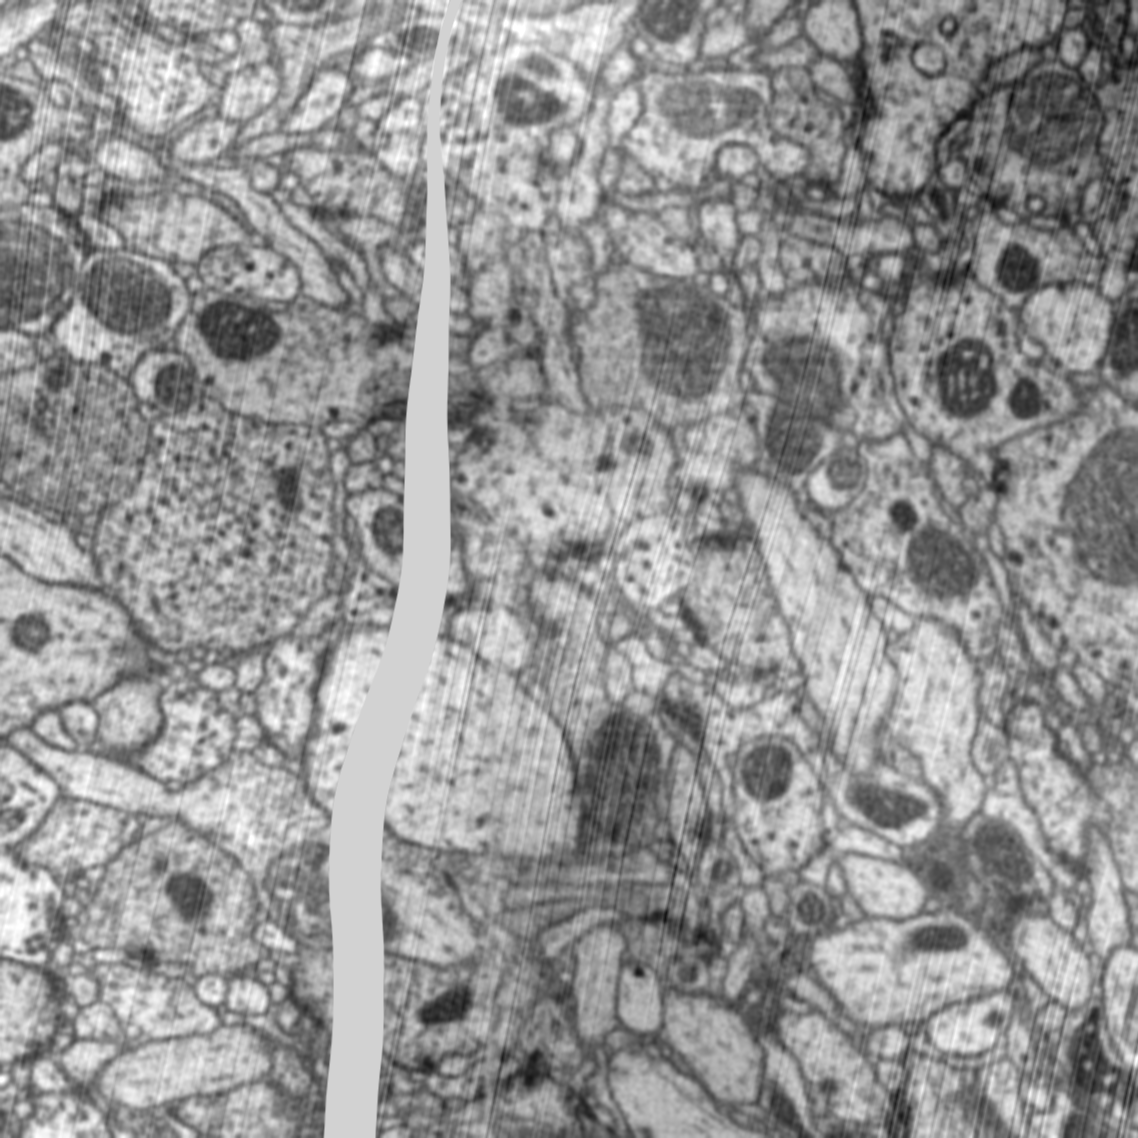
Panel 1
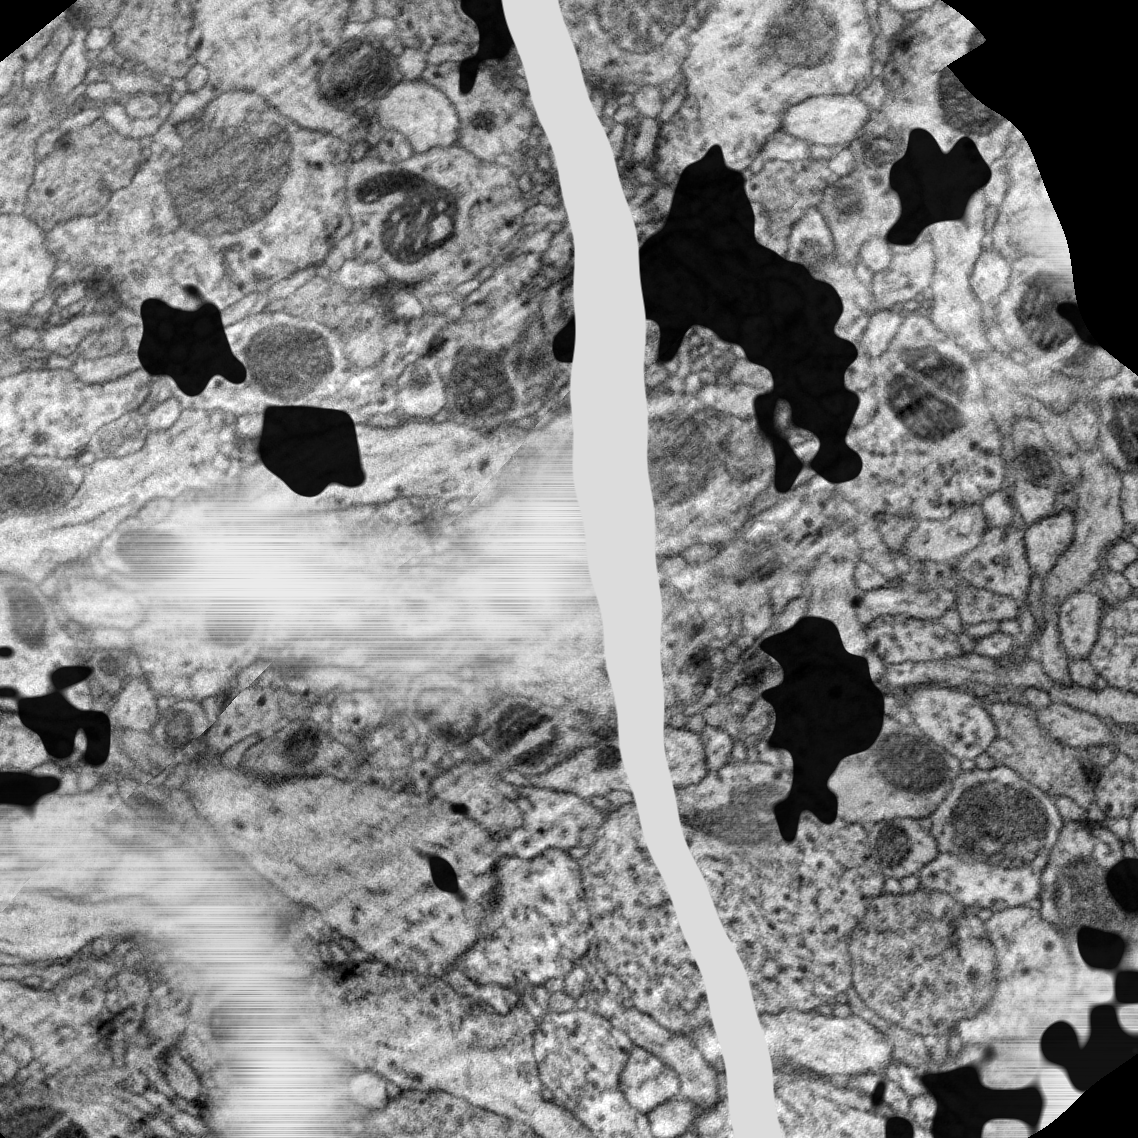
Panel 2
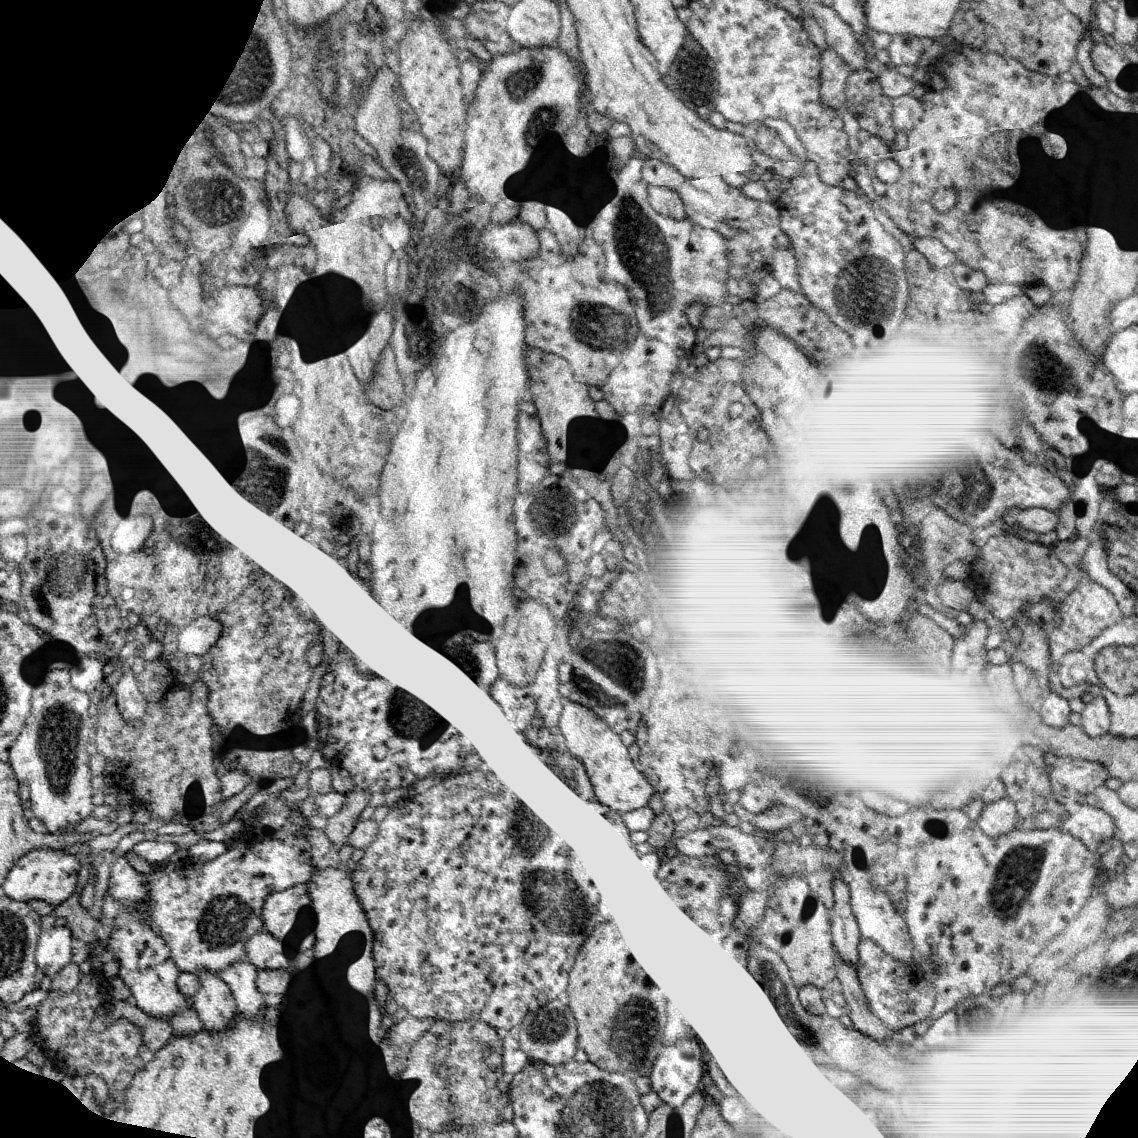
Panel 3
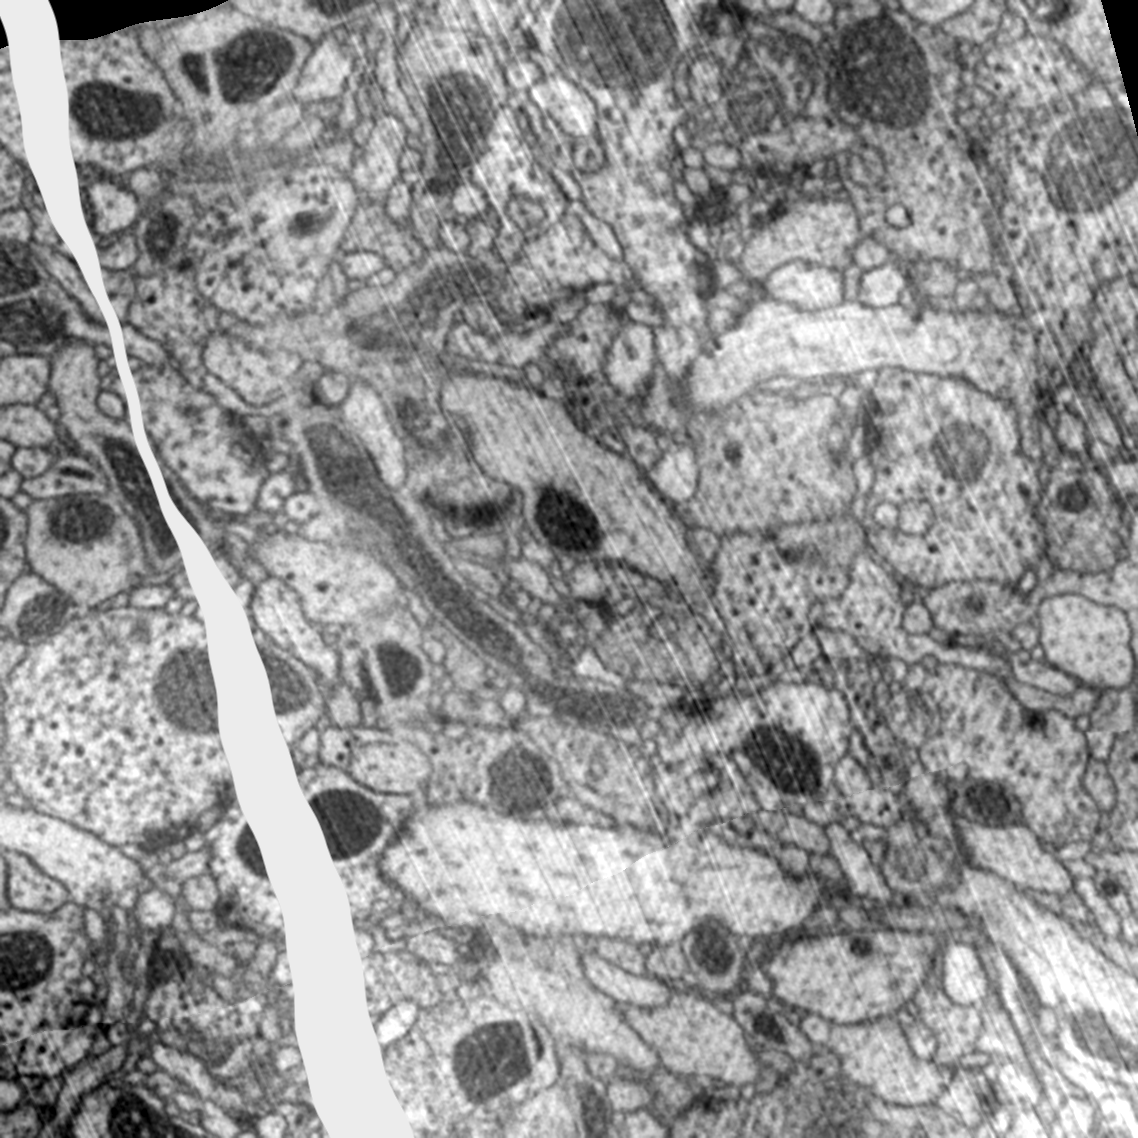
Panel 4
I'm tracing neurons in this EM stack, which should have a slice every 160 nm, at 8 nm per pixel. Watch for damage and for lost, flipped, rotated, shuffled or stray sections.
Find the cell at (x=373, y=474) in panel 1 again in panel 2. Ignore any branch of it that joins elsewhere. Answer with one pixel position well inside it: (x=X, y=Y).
(x=719, y=747)

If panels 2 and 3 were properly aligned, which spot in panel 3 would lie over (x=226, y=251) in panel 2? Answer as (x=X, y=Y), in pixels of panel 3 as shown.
(x=954, y=194)

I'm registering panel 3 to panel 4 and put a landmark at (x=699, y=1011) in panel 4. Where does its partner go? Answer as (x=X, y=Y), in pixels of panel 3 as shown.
(x=375, y=286)

